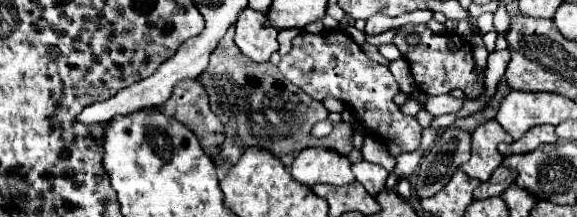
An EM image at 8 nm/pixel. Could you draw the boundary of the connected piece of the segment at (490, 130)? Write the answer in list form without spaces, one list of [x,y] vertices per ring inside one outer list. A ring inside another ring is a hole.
[[[495,119],[479,125],[471,141],[471,159],[463,163],[459,169],[473,179],[487,181],[495,167],[503,161],[501,153],[497,151],[497,145],[502,142],[512,143],[513,139],[509,133],[503,131],[503,127]]]

